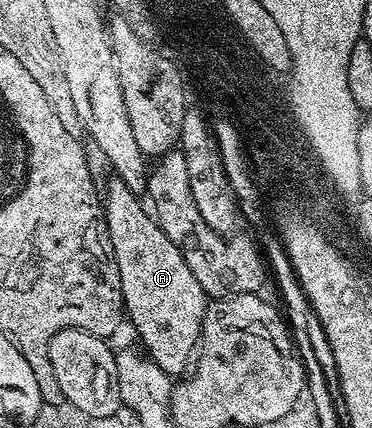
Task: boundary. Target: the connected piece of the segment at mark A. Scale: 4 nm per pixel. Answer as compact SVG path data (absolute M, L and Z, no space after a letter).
M121 180L111 181L110 185L103 189L103 208L113 248L112 255L119 267L121 294L125 300L128 324L130 321L137 328L137 333L145 344L143 349L147 357L165 374L184 374L190 368L199 349L201 324L207 308L205 292L203 287L199 287L199 279L191 275L191 267L187 267L187 259L183 259L179 247L171 243L171 239L167 239L161 226L157 224L156 216L152 212L145 213L144 207L141 206L142 198L131 191L131 187L127 187L127 184Z

